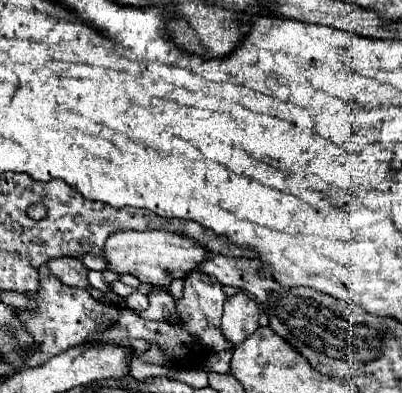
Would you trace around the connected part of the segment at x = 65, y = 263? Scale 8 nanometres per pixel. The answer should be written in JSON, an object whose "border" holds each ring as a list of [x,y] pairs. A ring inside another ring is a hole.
{"border":[[[53,257],[47,261],[51,275],[71,287],[89,287],[87,267],[75,257]]]}

